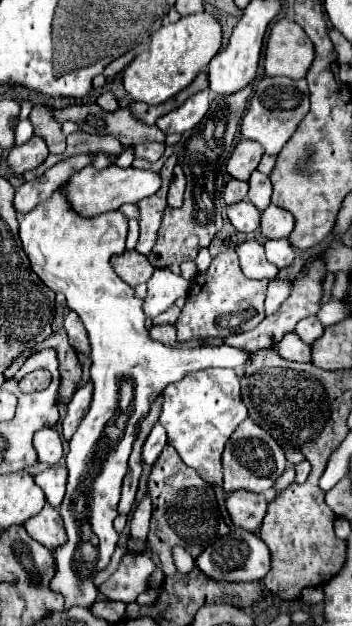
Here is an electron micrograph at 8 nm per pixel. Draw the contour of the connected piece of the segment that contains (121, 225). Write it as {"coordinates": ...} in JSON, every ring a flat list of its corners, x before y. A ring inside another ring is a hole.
{"coordinates":[[64,187,54,191,50,199,20,219,20,239,32,271,52,291,66,295,68,307,80,315,92,345,90,379,94,383,94,399,90,411,68,443,68,489,58,509,66,525,68,543,54,549,56,575,50,581,50,589,64,595,66,609,72,605,90,607,96,601,98,589,94,587,92,577,106,569,118,545,120,535,112,521,118,515,116,505,120,499,120,485,128,471,128,455,136,439,136,429,148,415,152,401,168,383,180,381,180,377,188,373,208,367,234,369,250,361,250,351,242,347,204,343,176,351,174,347,164,347,148,337,142,299,134,297,134,289,118,279,110,265,112,255,122,255,126,251,126,233,128,217,122,215,122,211,108,211,96,219,84,219,68,203],[126,385,130,387,130,399,122,405,120,397]]}

